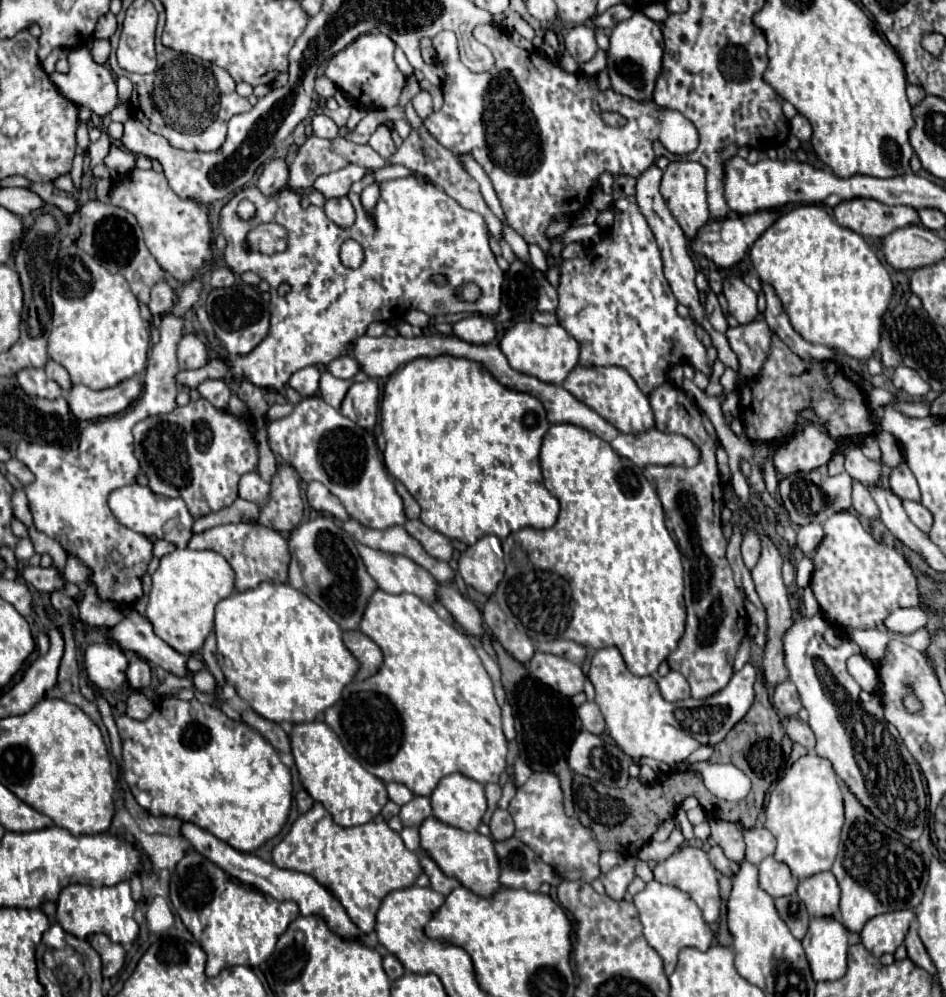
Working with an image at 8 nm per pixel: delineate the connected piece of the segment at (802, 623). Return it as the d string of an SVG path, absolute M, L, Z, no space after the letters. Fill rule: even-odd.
M794 611L792 625L784 633L784 665L810 715L808 725L816 735L816 753L832 763L838 777L872 815L902 837L918 839L926 825L926 793L920 767L910 753L898 753L886 723L868 717L860 707L860 685L846 671L846 659L858 655L860 647L850 639L836 649L830 647L822 637L826 623L820 613L806 617L802 611Z

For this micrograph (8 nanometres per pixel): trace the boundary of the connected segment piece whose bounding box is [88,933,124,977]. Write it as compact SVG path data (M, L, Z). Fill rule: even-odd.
M92 935L90 945L96 949L96 953L102 959L102 975L112 977L116 975L124 965L124 949L118 943L112 943L106 935Z

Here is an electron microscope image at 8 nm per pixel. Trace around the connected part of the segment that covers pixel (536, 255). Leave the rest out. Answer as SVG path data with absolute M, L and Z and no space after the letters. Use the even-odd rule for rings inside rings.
M536 243L530 245L530 257L532 257L534 267L538 267L542 273L548 273L548 261L546 261L546 255L544 255L544 251L542 251Z

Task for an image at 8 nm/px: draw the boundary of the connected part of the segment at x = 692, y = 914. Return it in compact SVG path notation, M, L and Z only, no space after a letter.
M650 881L642 893L634 895L634 905L640 913L640 921L644 927L646 941L664 959L666 975L672 975L680 949L694 947L694 949L704 951L710 947L712 931L710 931L708 923L702 919L702 913L696 907L696 903L684 891L680 891L672 885L662 885L658 881Z

